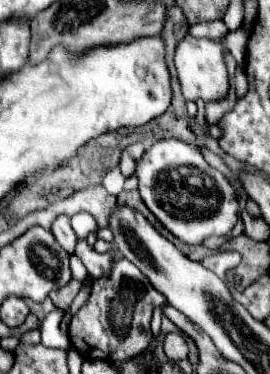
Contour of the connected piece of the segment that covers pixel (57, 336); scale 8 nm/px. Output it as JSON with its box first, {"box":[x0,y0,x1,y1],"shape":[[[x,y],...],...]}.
{"box":[40,309,70,349],"shape":[[[54,309],[52,313],[48,313],[40,325],[40,335],[42,335],[42,345],[44,347],[60,347],[63,343],[63,349],[67,349],[70,345],[70,339],[66,333],[60,331],[60,319],[62,319],[64,311]]]}

